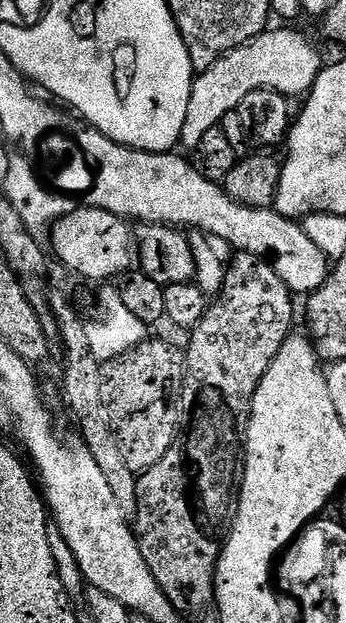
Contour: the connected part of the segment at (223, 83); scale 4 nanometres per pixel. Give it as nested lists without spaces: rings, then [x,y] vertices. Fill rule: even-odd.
[[[293,28],[273,29],[266,29],[258,38],[252,38],[230,54],[223,55],[214,66],[194,77],[191,100],[187,100],[187,116],[183,120],[182,147],[196,151],[203,136],[207,136],[211,128],[220,126],[223,116],[236,110],[239,104],[243,104],[244,98],[251,96],[251,92],[274,90],[286,96],[305,96],[313,89],[323,69],[320,52],[303,35],[296,34]]]

